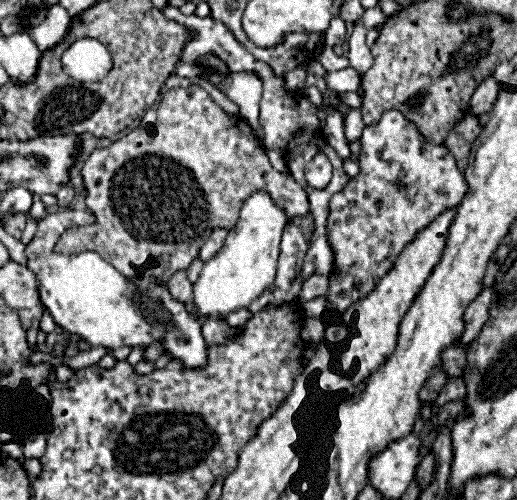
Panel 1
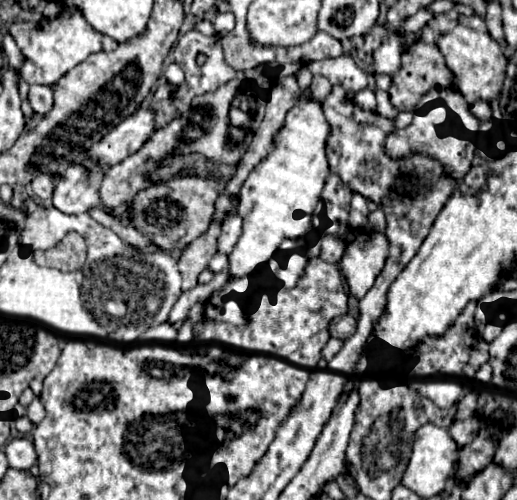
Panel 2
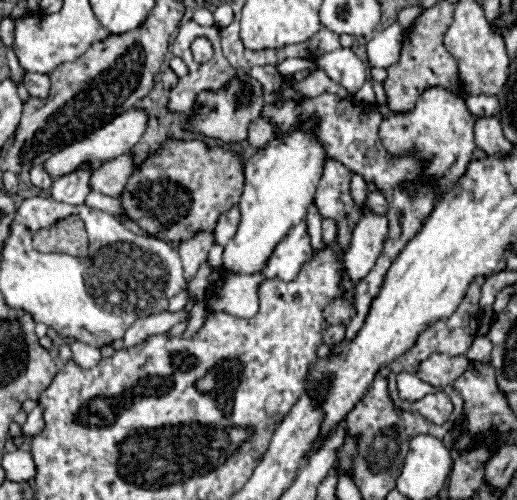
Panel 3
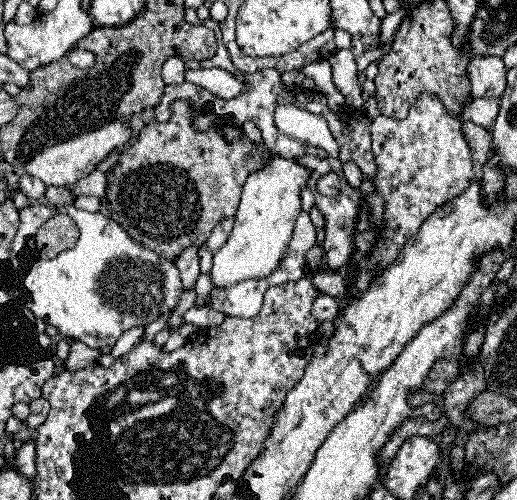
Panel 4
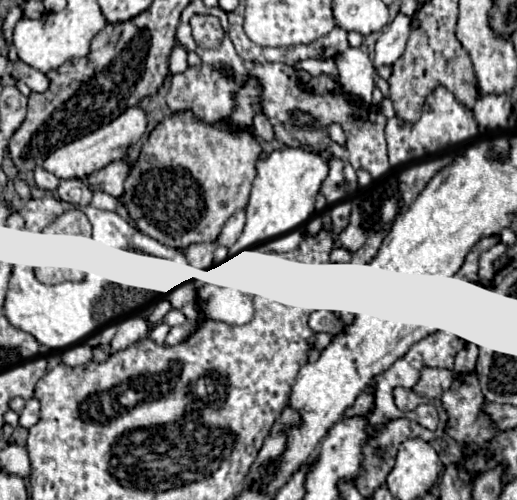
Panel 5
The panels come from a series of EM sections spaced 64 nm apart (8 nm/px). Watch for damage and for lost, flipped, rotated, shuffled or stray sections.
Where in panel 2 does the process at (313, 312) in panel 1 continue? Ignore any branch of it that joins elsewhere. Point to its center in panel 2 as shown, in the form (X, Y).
(343, 328)

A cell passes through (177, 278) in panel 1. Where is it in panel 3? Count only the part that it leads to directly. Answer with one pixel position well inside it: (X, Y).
(194, 253)

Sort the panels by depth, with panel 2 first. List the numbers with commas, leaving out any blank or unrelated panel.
2, 3, 5, 4, 1

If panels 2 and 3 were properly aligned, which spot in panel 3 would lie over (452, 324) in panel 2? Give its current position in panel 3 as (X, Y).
(456, 301)

